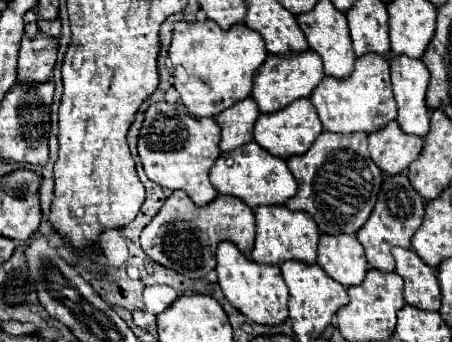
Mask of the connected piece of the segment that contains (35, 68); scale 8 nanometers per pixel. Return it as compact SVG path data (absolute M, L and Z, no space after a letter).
M39 33L37 39L25 37L19 51L17 81L19 83L45 83L53 75L53 65L57 59L57 41Z

